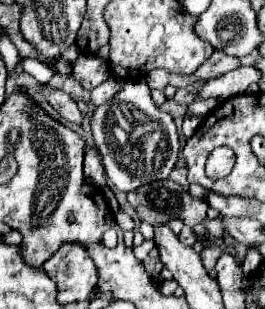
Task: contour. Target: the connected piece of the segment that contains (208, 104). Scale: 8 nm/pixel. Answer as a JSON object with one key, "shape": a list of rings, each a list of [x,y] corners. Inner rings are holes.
{"shape":[[[209,97],[209,99],[197,99],[197,101],[193,101],[191,105],[189,105],[189,109],[187,109],[187,113],[191,113],[191,115],[201,115],[201,117],[205,117],[209,111],[213,111],[219,103],[221,103],[223,99],[221,97]]]}

